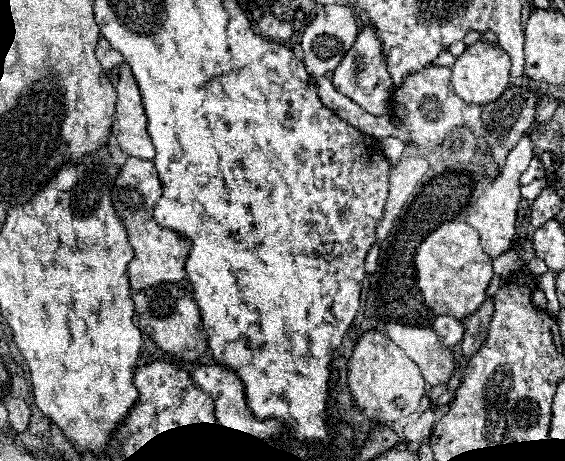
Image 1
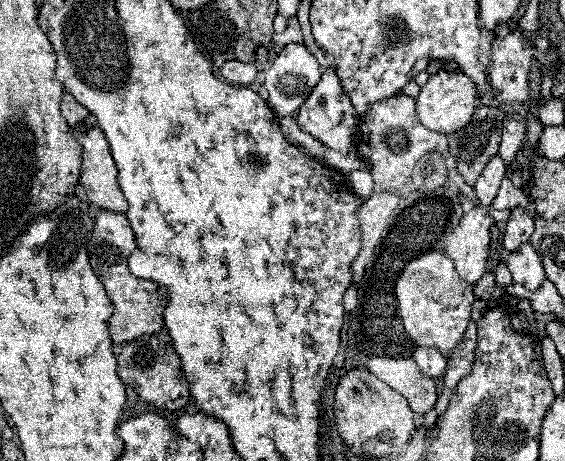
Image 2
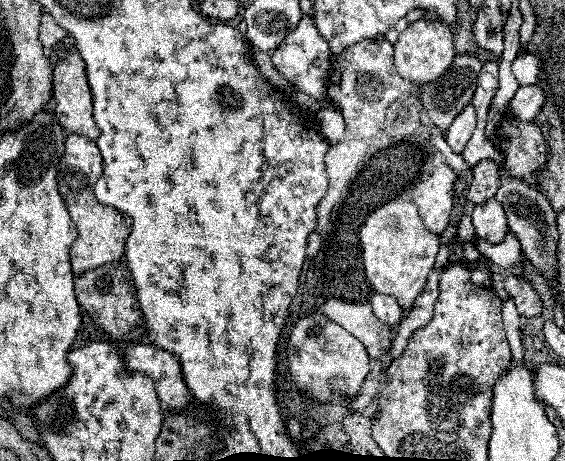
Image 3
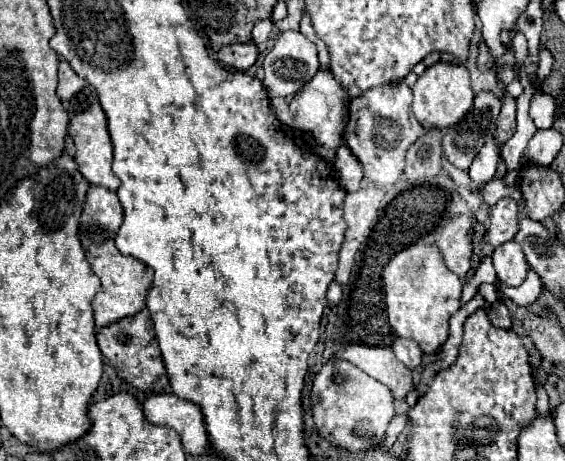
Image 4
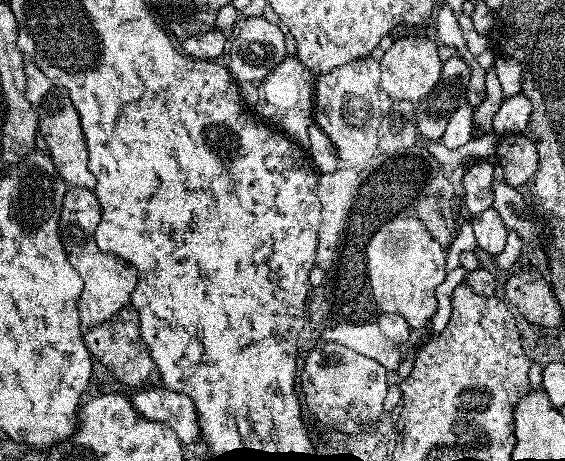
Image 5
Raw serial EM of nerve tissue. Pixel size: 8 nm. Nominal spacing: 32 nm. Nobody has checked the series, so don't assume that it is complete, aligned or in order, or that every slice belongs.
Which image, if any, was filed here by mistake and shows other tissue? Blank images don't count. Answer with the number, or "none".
none

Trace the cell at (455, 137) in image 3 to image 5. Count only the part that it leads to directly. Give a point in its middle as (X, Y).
(459, 132)

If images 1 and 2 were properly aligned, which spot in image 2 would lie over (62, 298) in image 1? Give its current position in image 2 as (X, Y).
(44, 356)

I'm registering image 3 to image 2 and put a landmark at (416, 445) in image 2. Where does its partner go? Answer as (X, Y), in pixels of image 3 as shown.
(369, 391)

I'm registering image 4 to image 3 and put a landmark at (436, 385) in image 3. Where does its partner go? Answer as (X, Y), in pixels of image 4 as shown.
(460, 429)

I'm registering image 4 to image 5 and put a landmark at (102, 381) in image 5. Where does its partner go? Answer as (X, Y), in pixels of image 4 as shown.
(111, 383)

